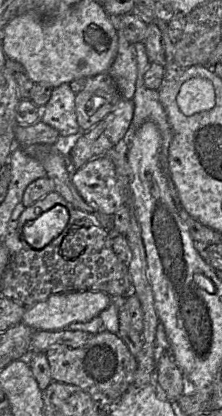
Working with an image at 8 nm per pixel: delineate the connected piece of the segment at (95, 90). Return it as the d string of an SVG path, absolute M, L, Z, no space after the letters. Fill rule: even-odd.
M109 73L85 78L81 91L75 93L75 114L82 131L87 131L113 111L121 94Z

